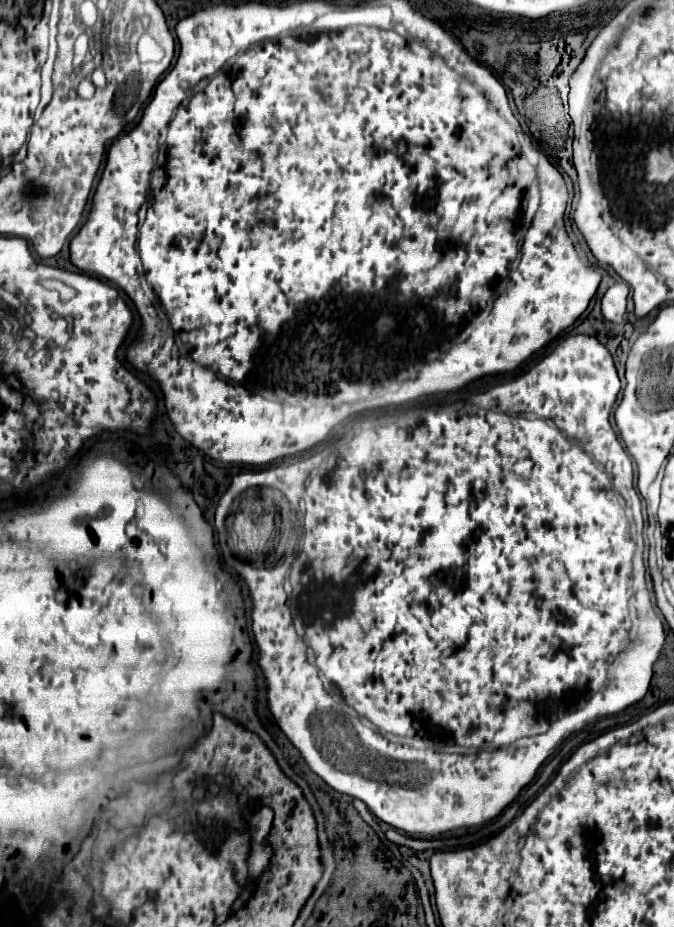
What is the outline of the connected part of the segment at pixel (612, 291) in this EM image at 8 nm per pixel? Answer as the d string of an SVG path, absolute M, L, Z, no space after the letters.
M616 282L602 296L602 314L606 320L620 324L626 316L626 300L628 300L628 284Z

